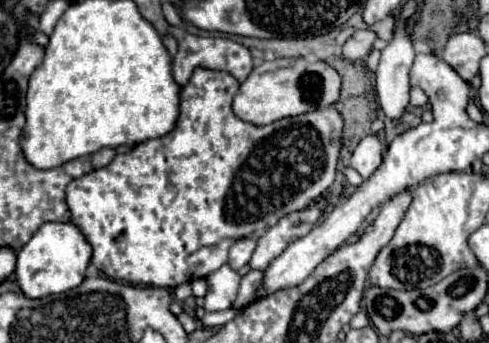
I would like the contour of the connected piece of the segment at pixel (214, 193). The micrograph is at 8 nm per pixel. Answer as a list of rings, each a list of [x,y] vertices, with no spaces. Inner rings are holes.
[[[196,67],[194,75],[186,83],[186,87],[182,87],[182,93],[180,93],[180,103],[184,103],[184,119],[180,119],[168,135],[164,135],[160,139],[142,141],[130,153],[116,155],[106,167],[94,169],[92,173],[86,173],[86,175],[68,183],[66,201],[68,201],[70,213],[72,213],[72,223],[76,223],[82,229],[82,233],[86,235],[88,243],[94,249],[92,251],[92,265],[96,269],[100,269],[106,277],[112,277],[114,281],[126,281],[132,285],[170,287],[170,289],[174,289],[176,285],[186,283],[186,281],[208,277],[210,273],[218,271],[218,267],[228,263],[228,249],[236,239],[248,237],[248,235],[252,235],[252,231],[264,231],[266,225],[272,227],[282,215],[288,215],[290,211],[298,211],[298,209],[306,207],[308,203],[312,203],[316,197],[320,197],[334,183],[336,161],[338,161],[338,155],[342,149],[342,143],[340,143],[342,119],[340,119],[338,111],[330,107],[326,111],[310,111],[310,113],[304,113],[298,117],[288,117],[288,119],[280,119],[276,123],[258,127],[258,125],[246,123],[234,115],[232,99],[236,95],[238,87],[240,87],[240,83],[226,71],[212,71],[212,69]]]

